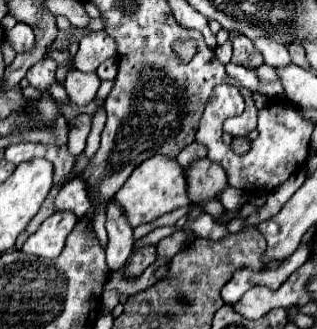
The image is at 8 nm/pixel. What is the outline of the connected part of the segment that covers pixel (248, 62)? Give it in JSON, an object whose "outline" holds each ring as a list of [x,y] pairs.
{"outline":[[[235,39],[233,41],[233,59],[231,59],[231,63],[257,69],[259,65],[263,65],[263,55],[259,51],[255,51],[251,39]]]}

